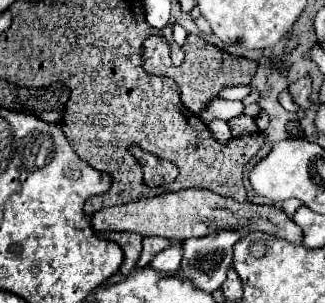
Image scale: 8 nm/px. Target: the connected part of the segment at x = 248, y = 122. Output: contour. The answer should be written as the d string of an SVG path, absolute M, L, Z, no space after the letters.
M237 115L237 117L229 119L227 123L229 123L229 129L231 129L233 137L259 133L259 129L257 129L257 125L255 125L255 119L253 119L253 117L247 117L247 115Z

